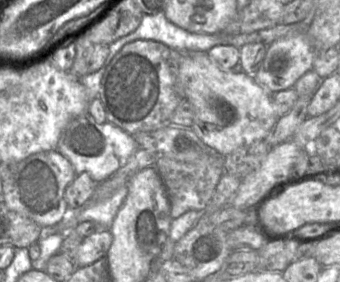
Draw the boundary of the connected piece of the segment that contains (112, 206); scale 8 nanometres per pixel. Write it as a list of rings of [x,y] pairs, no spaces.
[[[128,187],[120,188],[109,199],[101,202],[90,200],[78,209],[71,209],[59,224],[59,232],[66,233],[82,222],[93,221],[109,229],[128,194]]]

